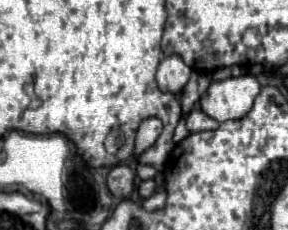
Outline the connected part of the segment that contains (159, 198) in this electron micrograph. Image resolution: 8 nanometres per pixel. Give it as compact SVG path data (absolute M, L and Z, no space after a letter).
M163 187L153 197L141 201L141 207L145 211L159 211L159 209L163 209L163 205L165 205L165 189Z

